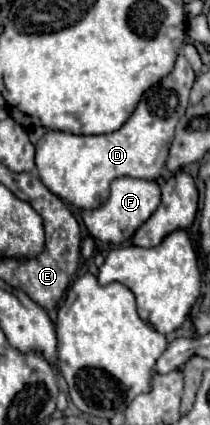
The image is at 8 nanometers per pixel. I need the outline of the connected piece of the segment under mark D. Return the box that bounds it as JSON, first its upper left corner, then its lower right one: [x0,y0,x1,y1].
[36,54,194,208]

